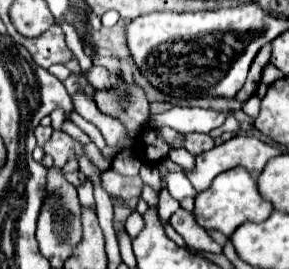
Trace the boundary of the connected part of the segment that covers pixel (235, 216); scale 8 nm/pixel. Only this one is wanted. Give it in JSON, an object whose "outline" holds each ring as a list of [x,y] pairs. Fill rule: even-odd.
{"outline":[[[245,167],[229,169],[215,177],[213,185],[205,191],[201,191],[195,197],[195,219],[203,229],[217,229],[223,235],[231,237],[231,233],[243,225],[245,221],[263,221],[273,211],[273,205],[265,201],[259,193],[257,179],[251,177],[251,173]]]}

